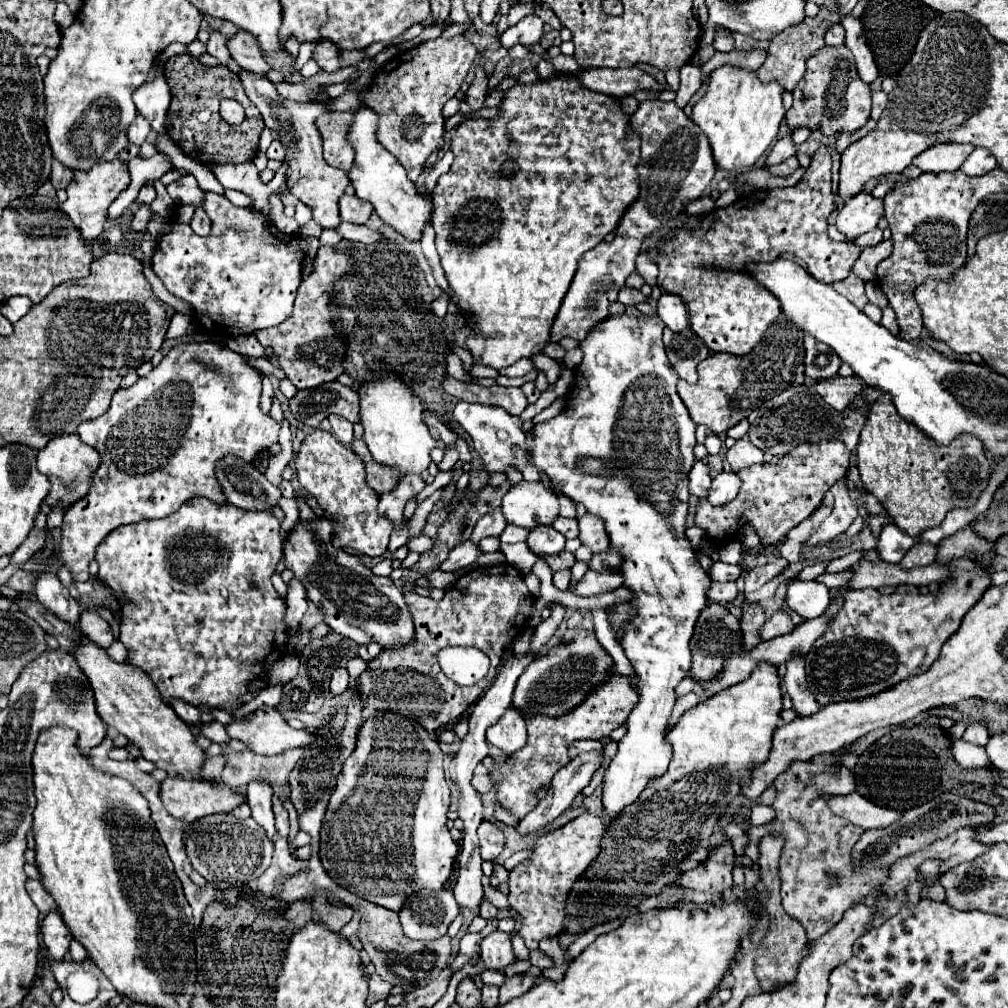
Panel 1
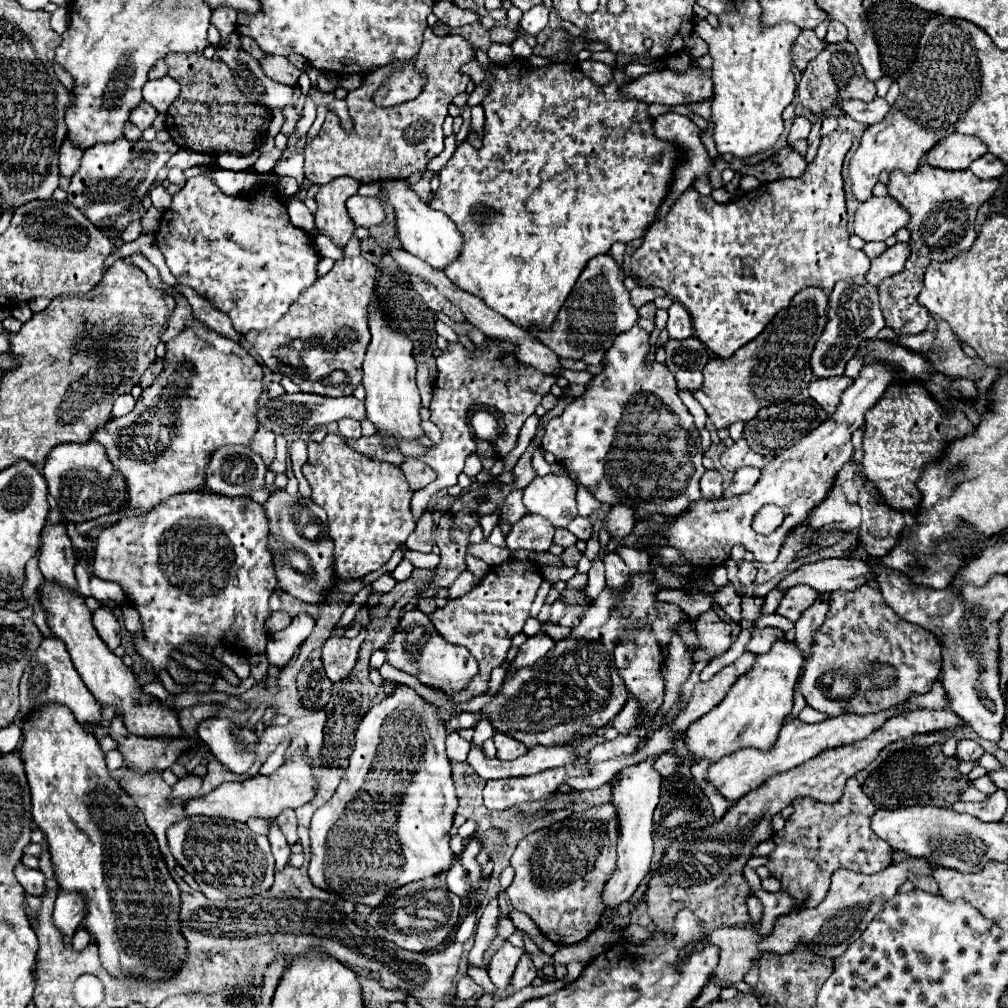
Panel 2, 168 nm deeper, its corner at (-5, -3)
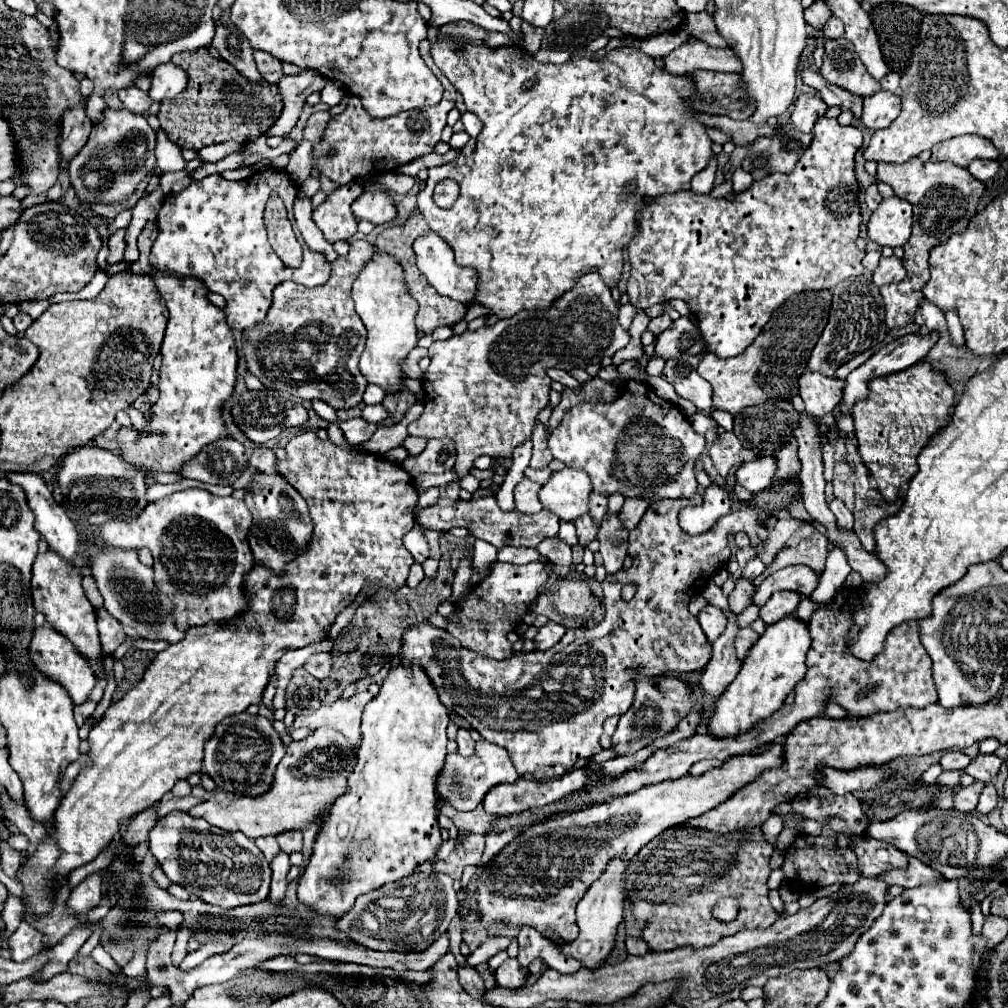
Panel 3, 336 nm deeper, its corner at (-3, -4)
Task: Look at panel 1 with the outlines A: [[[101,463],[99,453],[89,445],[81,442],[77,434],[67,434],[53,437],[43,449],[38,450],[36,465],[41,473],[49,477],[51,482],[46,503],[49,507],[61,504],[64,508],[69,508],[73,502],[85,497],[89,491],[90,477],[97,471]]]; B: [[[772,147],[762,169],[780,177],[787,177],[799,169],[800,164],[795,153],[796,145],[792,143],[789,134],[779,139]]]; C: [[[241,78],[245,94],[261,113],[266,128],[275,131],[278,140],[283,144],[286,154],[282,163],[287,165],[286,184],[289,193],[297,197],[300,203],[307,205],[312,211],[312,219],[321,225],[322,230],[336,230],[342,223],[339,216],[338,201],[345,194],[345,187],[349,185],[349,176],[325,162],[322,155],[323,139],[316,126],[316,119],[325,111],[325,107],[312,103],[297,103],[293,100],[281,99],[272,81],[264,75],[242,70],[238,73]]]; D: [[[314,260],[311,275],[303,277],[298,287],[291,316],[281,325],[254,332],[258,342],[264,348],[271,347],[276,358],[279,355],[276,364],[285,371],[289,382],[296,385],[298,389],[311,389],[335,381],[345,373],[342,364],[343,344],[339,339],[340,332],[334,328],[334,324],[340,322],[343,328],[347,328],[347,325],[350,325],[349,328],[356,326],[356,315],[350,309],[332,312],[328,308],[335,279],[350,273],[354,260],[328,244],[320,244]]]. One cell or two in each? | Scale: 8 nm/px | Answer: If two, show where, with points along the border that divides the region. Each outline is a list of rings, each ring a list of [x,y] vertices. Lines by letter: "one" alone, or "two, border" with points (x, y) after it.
A: one
B: two, border (795, 156), (788, 156), (767, 169)
C: one
D: one

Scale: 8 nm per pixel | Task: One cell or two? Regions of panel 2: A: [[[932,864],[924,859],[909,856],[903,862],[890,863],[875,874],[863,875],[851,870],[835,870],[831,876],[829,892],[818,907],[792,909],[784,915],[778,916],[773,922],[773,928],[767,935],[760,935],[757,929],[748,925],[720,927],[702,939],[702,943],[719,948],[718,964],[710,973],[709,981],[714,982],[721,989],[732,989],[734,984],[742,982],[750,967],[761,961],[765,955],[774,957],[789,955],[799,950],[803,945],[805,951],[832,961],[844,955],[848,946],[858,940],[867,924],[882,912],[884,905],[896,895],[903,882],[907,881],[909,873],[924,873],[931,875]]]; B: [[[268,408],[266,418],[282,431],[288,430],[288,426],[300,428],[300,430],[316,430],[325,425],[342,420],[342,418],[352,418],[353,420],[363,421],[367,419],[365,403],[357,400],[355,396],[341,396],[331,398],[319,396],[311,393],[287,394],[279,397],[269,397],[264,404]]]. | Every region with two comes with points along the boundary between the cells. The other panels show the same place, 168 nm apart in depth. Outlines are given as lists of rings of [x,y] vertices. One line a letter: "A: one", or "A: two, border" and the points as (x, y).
A: one
B: one

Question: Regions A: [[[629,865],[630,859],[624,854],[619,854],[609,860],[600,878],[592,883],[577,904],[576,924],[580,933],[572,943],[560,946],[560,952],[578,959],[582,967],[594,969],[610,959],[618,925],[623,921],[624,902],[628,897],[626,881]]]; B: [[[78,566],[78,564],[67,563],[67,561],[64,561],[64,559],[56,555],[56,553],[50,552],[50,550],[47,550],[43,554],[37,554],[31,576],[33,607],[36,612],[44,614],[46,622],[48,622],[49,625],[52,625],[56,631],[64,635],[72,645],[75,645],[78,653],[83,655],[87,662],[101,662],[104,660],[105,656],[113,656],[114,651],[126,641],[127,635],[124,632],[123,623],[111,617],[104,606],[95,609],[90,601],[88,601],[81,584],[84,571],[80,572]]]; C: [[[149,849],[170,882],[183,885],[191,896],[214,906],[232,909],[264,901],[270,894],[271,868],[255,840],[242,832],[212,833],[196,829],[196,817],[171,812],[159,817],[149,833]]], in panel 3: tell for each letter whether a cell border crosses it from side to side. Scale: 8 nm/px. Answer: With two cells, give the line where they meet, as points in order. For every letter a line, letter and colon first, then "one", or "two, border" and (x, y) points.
A: one
B: two, border (95, 609), (94, 615), (99, 642), (105, 655)
C: one

